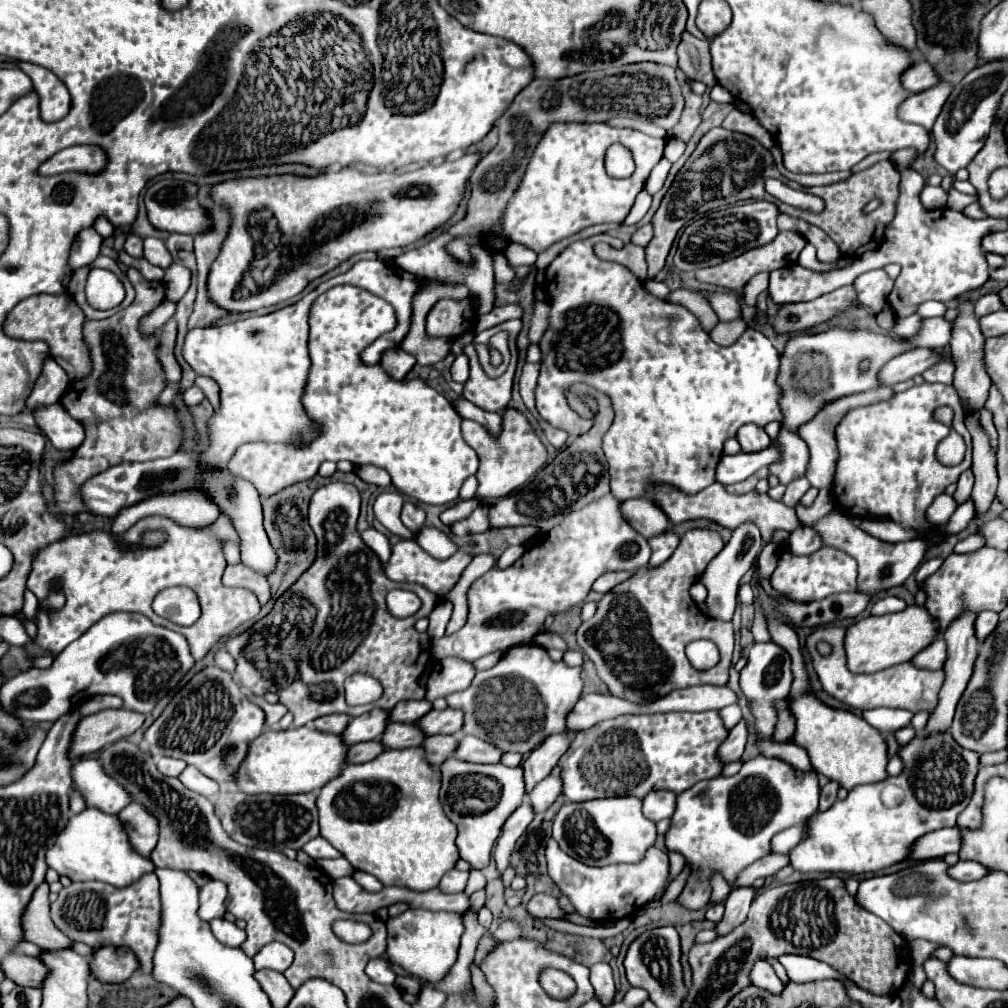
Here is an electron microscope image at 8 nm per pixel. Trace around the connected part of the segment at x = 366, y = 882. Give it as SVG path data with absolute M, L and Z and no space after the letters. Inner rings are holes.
M355 871L351 877L353 877L365 891L377 893L377 891L383 889L383 883L379 883L379 879L375 879L373 875L369 875L369 873L365 873L365 871Z

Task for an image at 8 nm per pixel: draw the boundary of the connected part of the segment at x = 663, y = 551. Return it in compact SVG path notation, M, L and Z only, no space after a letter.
M673 529L661 533L661 535L655 535L649 539L649 547L651 547L651 559L649 559L649 565L651 567L657 567L661 565L663 561L667 561L671 557L671 553L675 551L679 543L679 535L673 533Z

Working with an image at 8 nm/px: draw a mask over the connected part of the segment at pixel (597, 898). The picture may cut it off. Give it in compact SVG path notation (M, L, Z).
M549 839L545 855L551 879L569 897L575 911L597 923L633 917L643 905L647 905L653 897L663 893L669 883L669 855L667 851L661 851L657 847L651 847L645 859L639 863L633 865L621 863L607 867L589 867L571 859L567 853L561 851L561 847L553 839Z

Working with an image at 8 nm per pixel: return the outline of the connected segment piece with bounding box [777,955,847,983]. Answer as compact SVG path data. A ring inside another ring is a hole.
M781 955L777 959L785 967L789 979L793 983L805 983L805 981L813 981L813 979L847 979L844 975L839 975L837 971L833 971L827 963L811 959L811 957Z

